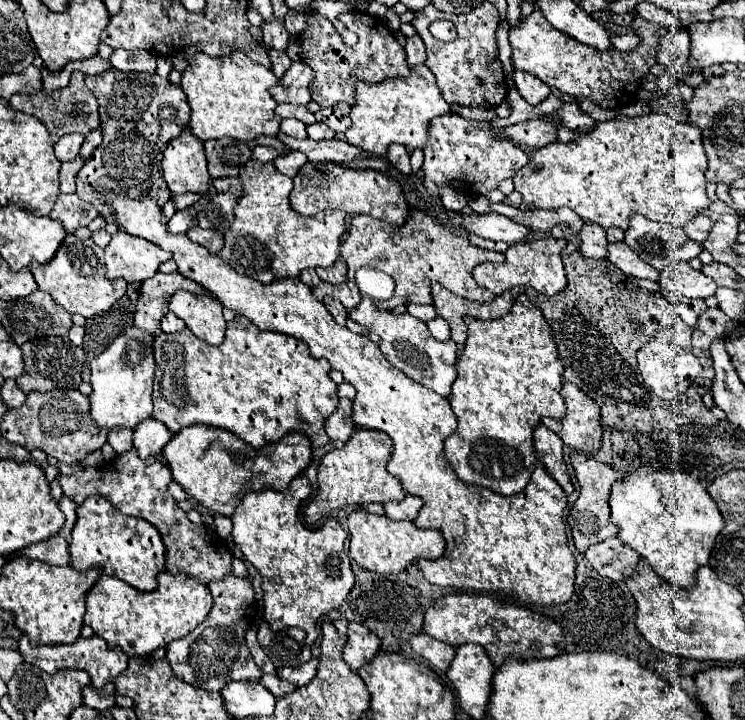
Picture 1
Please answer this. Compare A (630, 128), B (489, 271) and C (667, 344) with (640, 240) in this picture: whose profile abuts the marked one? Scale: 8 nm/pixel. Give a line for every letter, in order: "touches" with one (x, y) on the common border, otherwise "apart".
A: touches (651, 220)
B: apart
C: apart

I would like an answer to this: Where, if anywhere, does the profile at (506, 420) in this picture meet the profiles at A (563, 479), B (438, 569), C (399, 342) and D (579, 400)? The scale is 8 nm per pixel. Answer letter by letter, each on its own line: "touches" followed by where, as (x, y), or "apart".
A: touches (533, 443)
B: touches (464, 480)
C: touches (455, 377)
D: touches (565, 406)

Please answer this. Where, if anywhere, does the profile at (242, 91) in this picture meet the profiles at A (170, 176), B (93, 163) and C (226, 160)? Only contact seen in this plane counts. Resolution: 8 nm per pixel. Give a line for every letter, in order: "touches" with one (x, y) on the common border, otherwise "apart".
A: touches (194, 134)
B: touches (187, 103)
C: touches (225, 136)

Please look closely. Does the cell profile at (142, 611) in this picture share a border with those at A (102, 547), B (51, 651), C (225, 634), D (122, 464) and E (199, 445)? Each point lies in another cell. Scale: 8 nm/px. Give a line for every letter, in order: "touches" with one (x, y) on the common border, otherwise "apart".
A: touches (132, 586)
B: touches (110, 645)
C: touches (201, 621)
D: touches (187, 575)
E: apart

